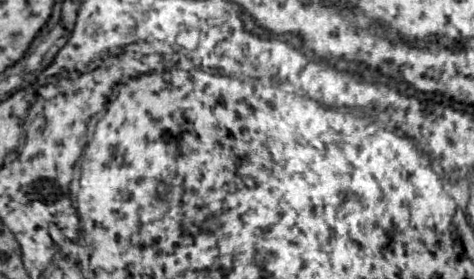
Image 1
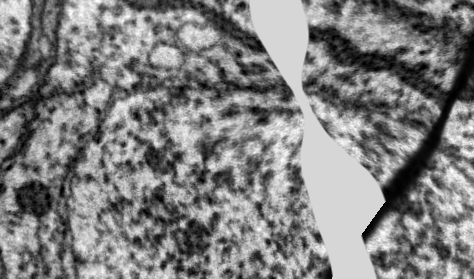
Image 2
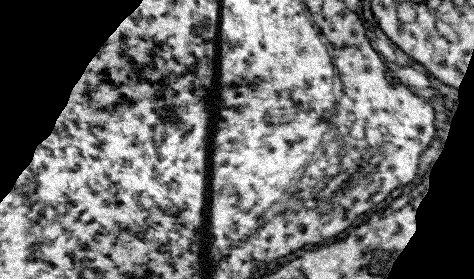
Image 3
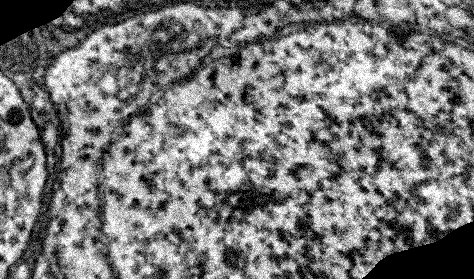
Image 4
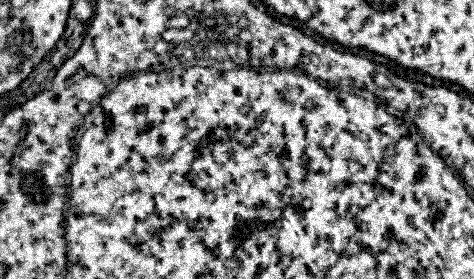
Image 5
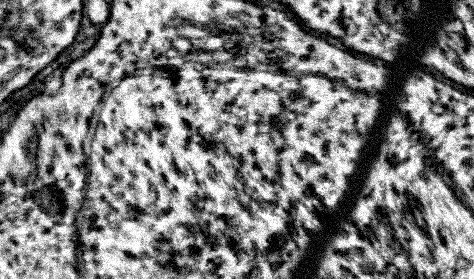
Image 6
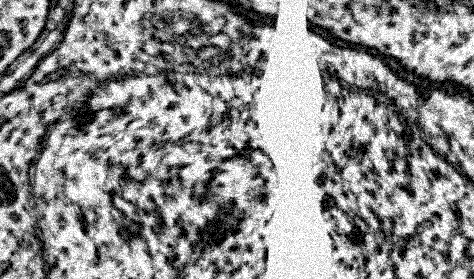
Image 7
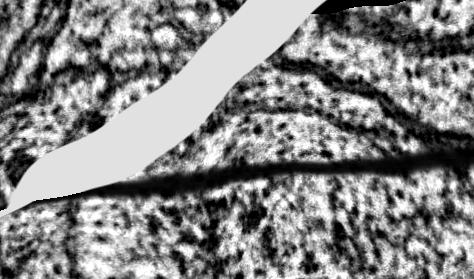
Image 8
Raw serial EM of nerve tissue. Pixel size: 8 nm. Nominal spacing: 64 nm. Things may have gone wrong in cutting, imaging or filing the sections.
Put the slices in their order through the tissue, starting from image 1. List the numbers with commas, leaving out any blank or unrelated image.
1, 2, 8, 7, 5, 6, 3, 4

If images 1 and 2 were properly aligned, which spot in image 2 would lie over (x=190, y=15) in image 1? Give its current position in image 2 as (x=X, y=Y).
(x=167, y=32)

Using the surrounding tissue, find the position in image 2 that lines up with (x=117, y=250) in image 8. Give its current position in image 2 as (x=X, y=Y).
(x=106, y=272)

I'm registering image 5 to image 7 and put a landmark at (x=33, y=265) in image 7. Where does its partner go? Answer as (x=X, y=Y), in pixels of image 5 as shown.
(x=57, y=262)

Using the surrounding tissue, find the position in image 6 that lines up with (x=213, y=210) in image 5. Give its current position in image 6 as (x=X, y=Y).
(x=240, y=221)

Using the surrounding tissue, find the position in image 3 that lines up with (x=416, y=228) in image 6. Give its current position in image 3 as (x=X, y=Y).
(x=75, y=269)

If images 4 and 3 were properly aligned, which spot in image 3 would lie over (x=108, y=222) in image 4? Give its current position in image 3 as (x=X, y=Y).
(x=295, y=3)

